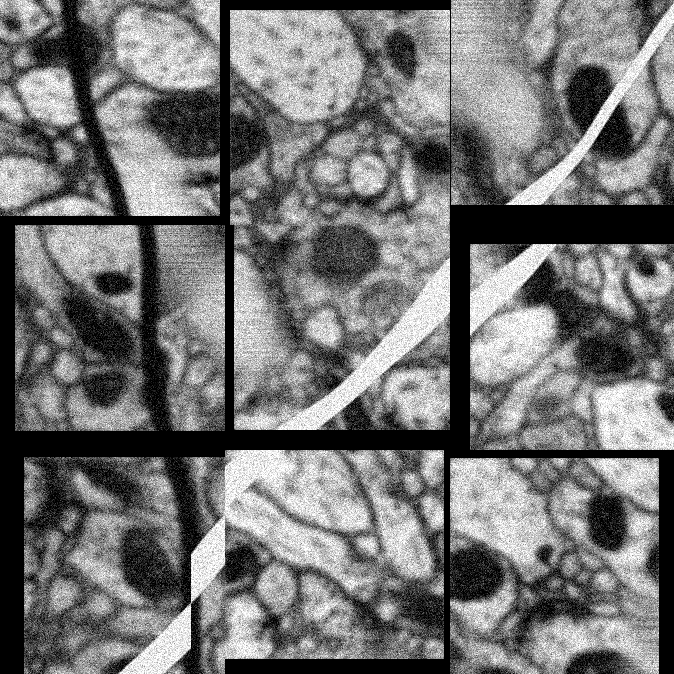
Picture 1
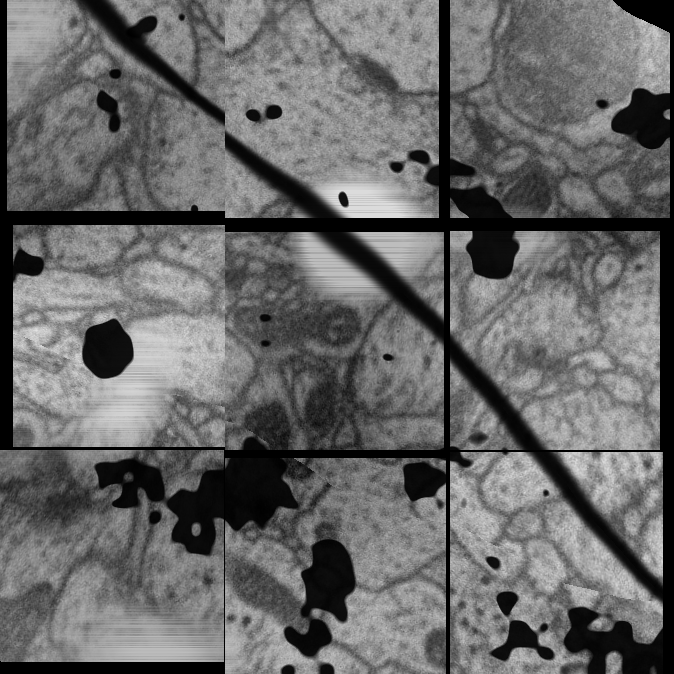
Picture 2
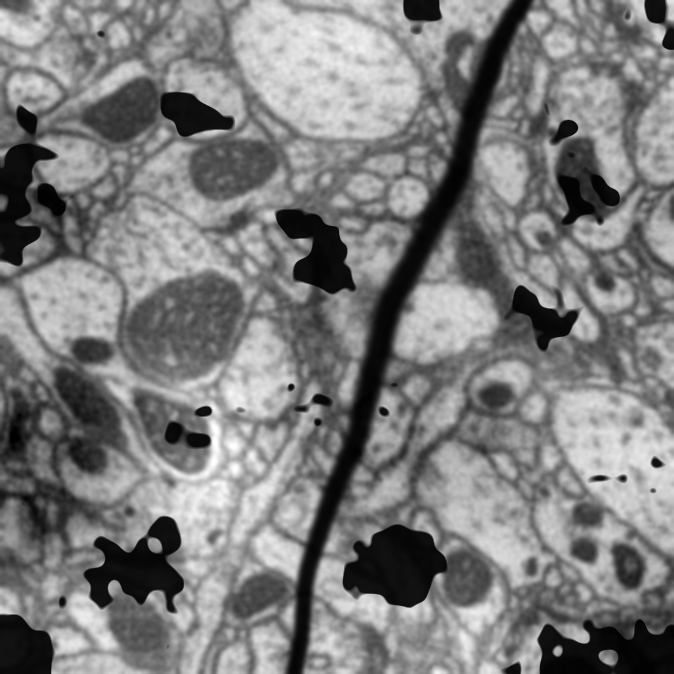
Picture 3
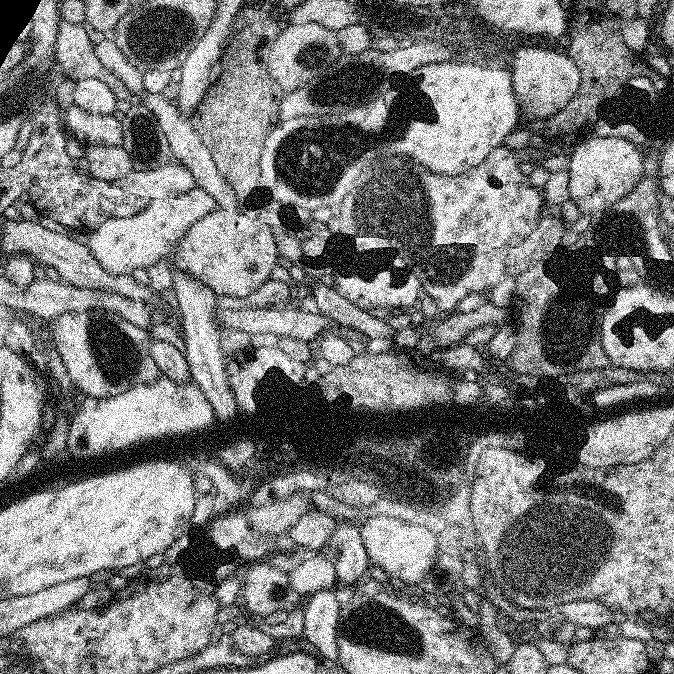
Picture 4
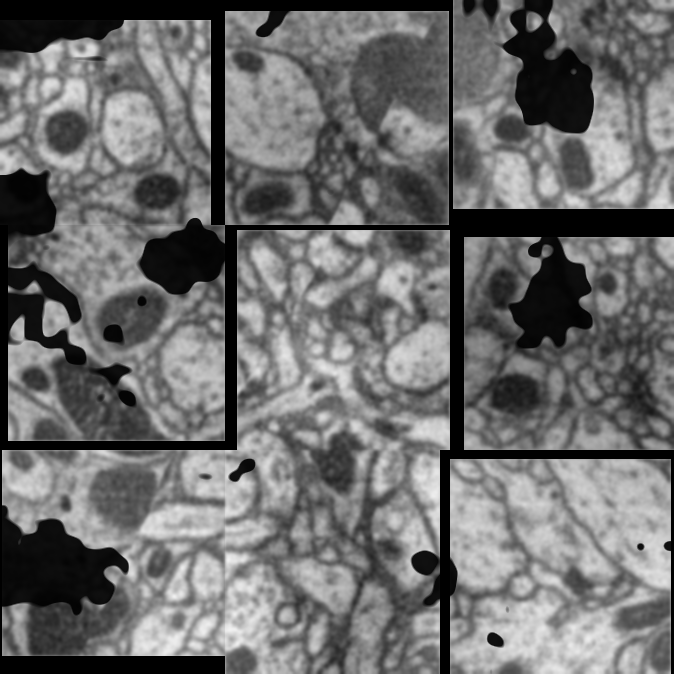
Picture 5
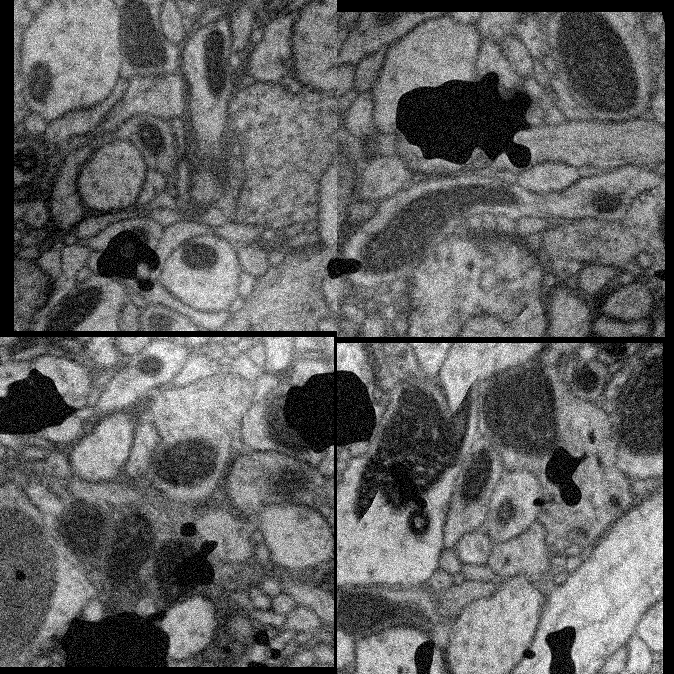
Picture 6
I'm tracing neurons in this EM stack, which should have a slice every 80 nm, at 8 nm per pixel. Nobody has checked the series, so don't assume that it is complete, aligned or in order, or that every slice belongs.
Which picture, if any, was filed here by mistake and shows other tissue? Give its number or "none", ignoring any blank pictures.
2

